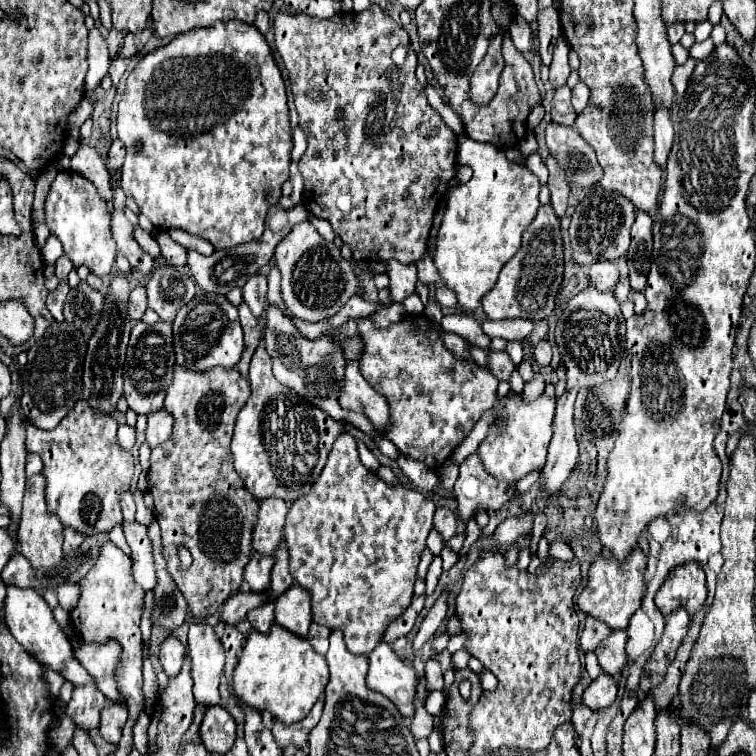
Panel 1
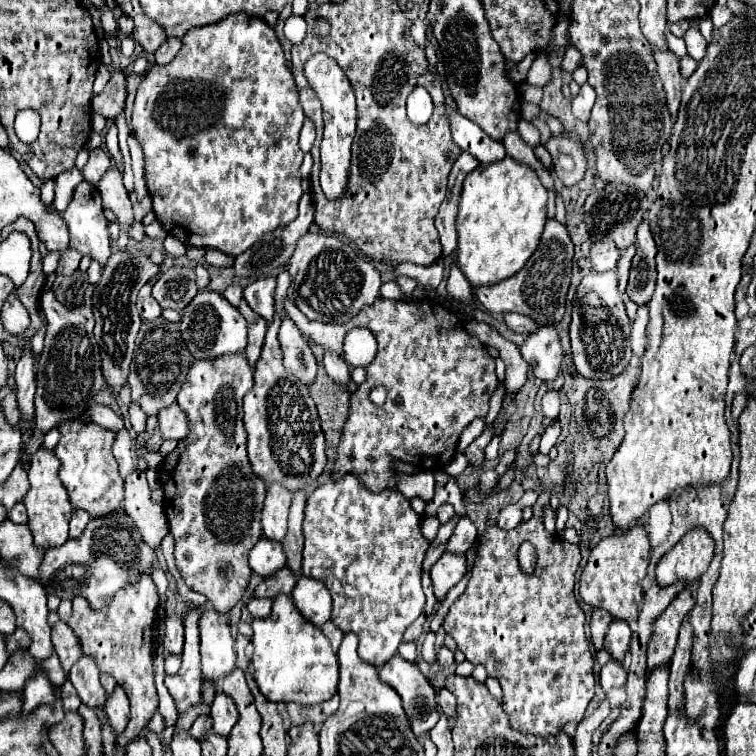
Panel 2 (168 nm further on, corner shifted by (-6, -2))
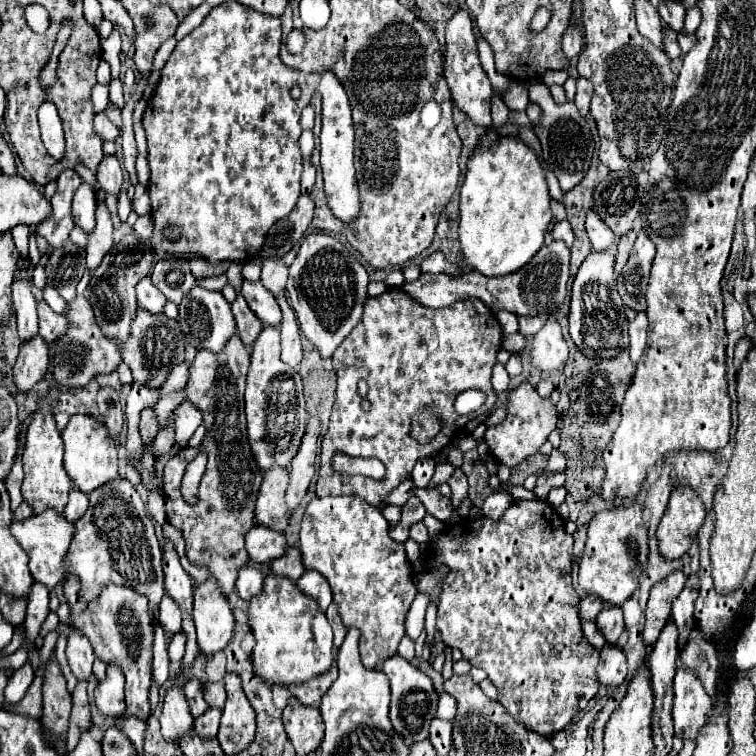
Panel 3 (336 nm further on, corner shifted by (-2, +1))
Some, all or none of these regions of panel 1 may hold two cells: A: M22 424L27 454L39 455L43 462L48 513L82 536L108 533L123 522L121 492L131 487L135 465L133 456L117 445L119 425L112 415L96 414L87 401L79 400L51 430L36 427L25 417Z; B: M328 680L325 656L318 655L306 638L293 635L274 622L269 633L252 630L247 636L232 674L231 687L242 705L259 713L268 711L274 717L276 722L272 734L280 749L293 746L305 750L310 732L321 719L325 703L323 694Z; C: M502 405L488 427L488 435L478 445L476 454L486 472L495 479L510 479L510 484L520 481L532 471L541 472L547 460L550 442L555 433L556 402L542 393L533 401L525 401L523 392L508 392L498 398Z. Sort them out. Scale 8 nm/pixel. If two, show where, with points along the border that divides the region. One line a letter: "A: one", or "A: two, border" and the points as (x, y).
A: one
B: two, border (322, 697), (296, 722), (284, 723), (276, 721)
C: one

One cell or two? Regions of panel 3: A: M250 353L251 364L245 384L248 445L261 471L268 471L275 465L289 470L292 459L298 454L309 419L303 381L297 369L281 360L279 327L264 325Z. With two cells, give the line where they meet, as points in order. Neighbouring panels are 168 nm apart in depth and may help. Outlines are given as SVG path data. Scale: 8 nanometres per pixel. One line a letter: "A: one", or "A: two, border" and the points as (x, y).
A: one

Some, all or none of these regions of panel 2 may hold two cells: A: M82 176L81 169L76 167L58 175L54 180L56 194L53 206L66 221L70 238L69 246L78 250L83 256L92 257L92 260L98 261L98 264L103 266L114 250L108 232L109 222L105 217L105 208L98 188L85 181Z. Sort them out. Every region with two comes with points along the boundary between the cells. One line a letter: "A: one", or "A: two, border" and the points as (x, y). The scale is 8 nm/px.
A: two, border (84, 181), (80, 182), (75, 188), (63, 214)

